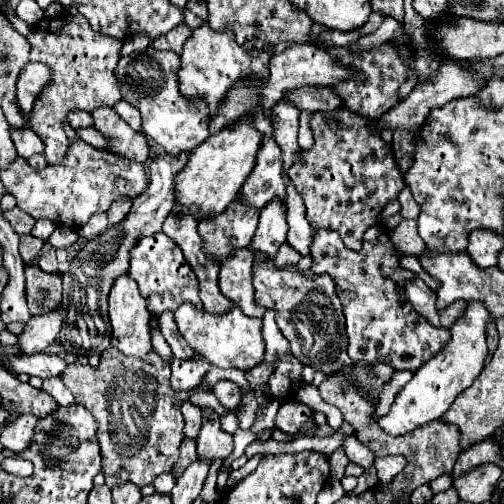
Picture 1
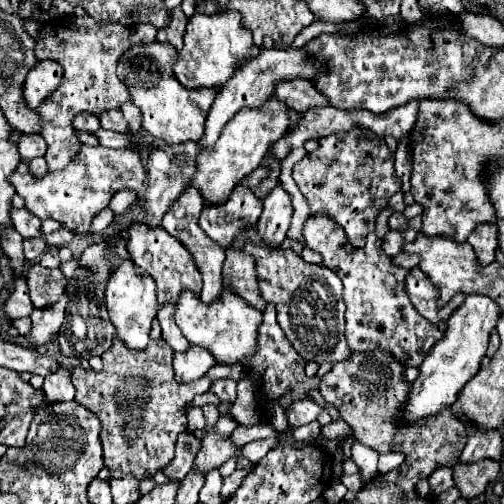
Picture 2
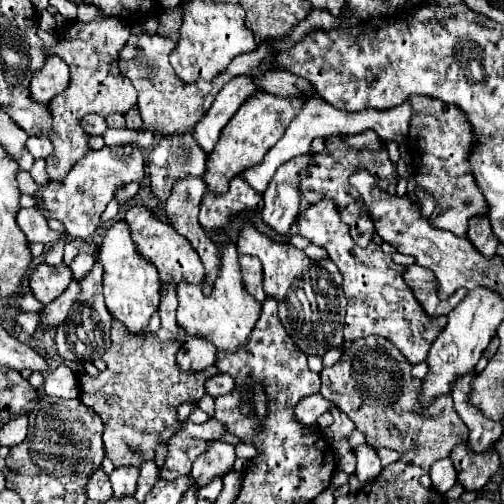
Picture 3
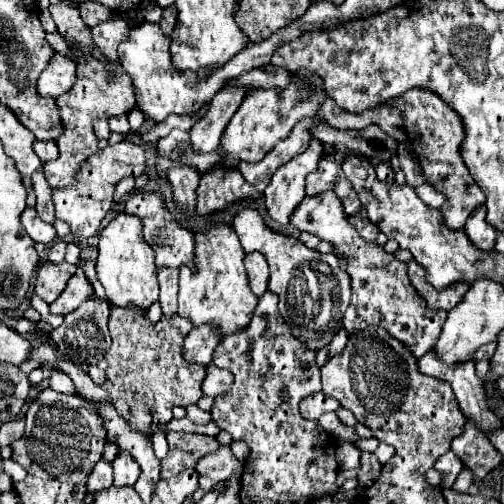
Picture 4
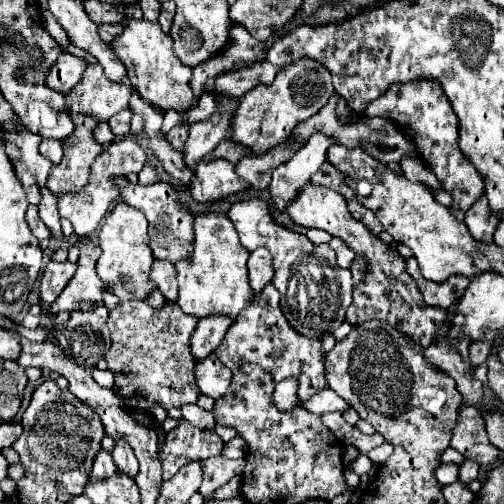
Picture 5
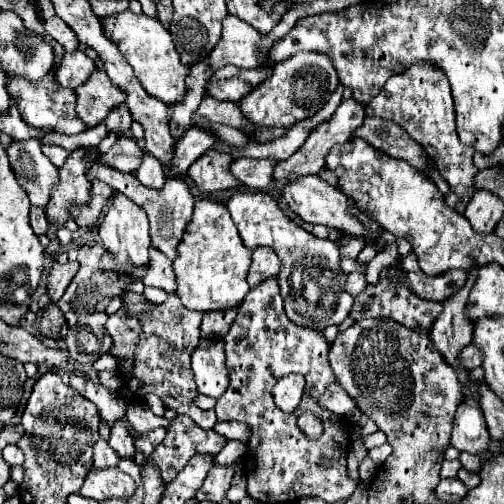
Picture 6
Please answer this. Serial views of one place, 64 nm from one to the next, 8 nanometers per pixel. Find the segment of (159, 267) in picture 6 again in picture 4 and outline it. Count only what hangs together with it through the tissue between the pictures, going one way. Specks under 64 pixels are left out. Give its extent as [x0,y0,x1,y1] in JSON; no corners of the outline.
[158,268,178,316]

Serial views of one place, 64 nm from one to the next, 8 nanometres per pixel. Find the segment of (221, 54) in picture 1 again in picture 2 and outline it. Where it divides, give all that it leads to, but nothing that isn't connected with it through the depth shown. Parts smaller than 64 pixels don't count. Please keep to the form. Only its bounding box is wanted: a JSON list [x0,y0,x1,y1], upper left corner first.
[174,10,260,88]

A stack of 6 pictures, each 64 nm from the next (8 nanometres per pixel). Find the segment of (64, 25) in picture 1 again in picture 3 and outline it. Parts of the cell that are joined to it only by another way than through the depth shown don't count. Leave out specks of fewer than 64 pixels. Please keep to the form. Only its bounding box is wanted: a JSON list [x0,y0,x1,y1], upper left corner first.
[46,18,136,180]

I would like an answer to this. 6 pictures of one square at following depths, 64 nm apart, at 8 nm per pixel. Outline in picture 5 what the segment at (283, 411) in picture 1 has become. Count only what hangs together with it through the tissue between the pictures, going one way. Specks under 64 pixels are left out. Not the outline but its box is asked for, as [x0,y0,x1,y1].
[302,388,350,414]

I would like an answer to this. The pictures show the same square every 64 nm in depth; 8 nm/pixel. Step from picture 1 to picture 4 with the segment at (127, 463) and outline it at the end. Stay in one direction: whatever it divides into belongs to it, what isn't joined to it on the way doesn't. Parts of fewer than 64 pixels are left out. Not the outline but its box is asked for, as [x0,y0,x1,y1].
[104,306,206,436]

